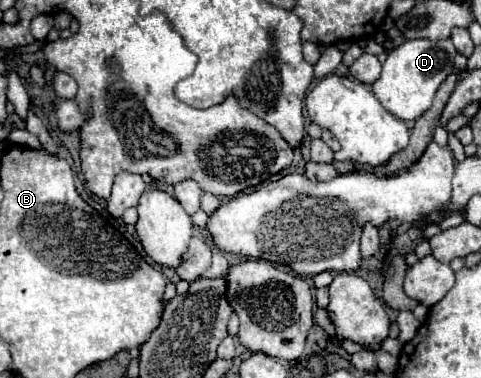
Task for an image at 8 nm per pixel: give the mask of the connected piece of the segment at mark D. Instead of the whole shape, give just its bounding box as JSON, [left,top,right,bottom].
[372,39,456,119]

